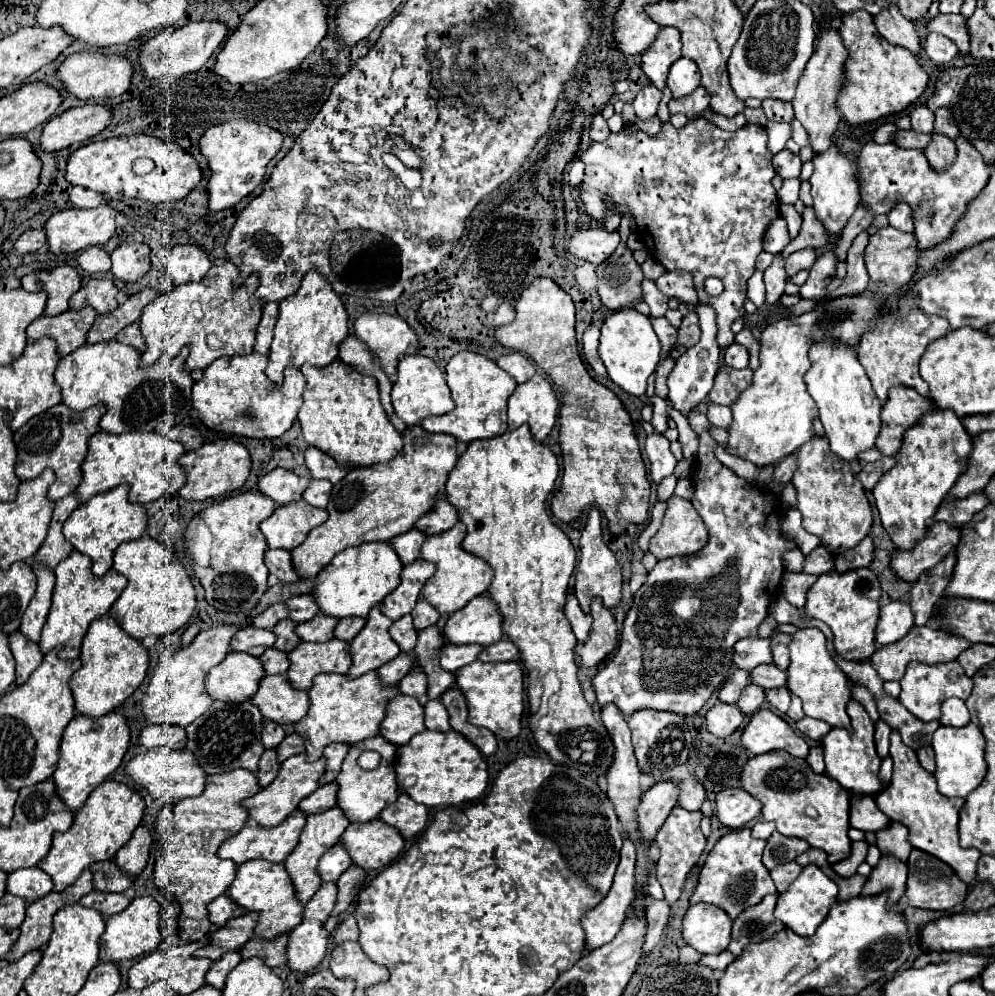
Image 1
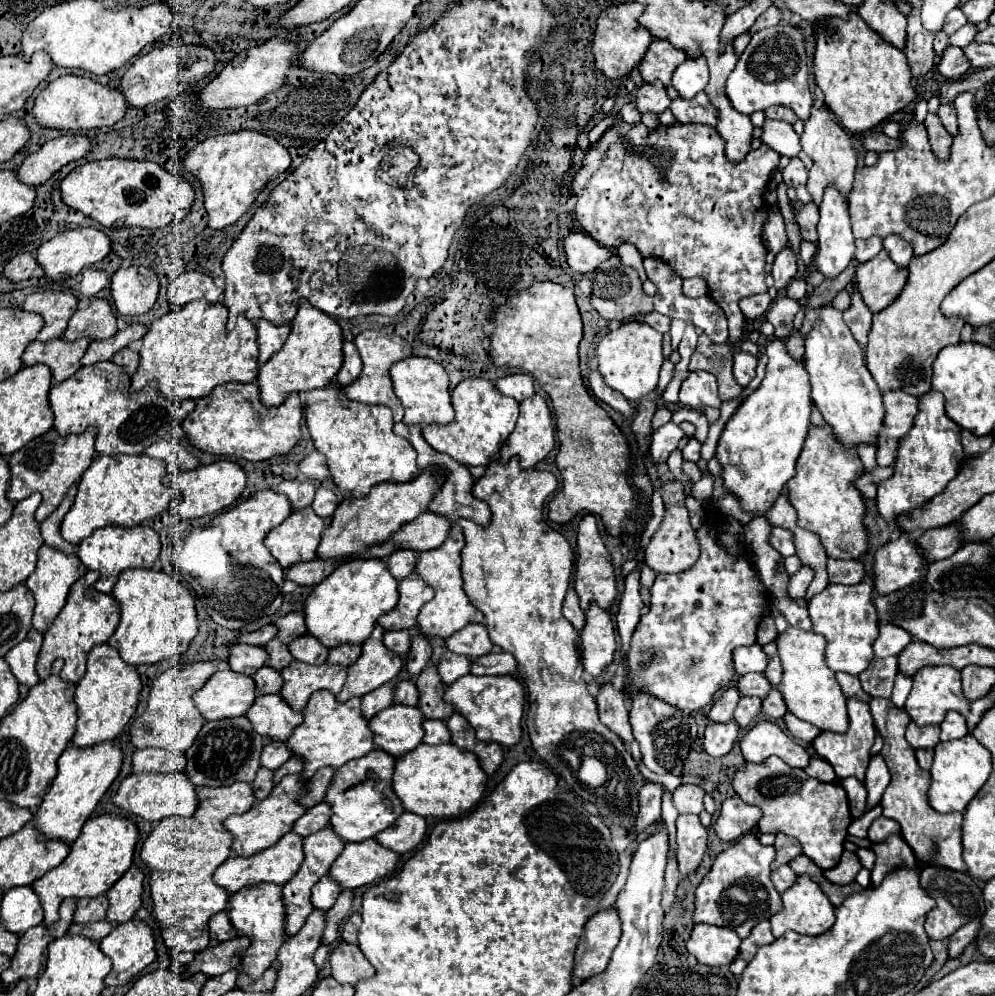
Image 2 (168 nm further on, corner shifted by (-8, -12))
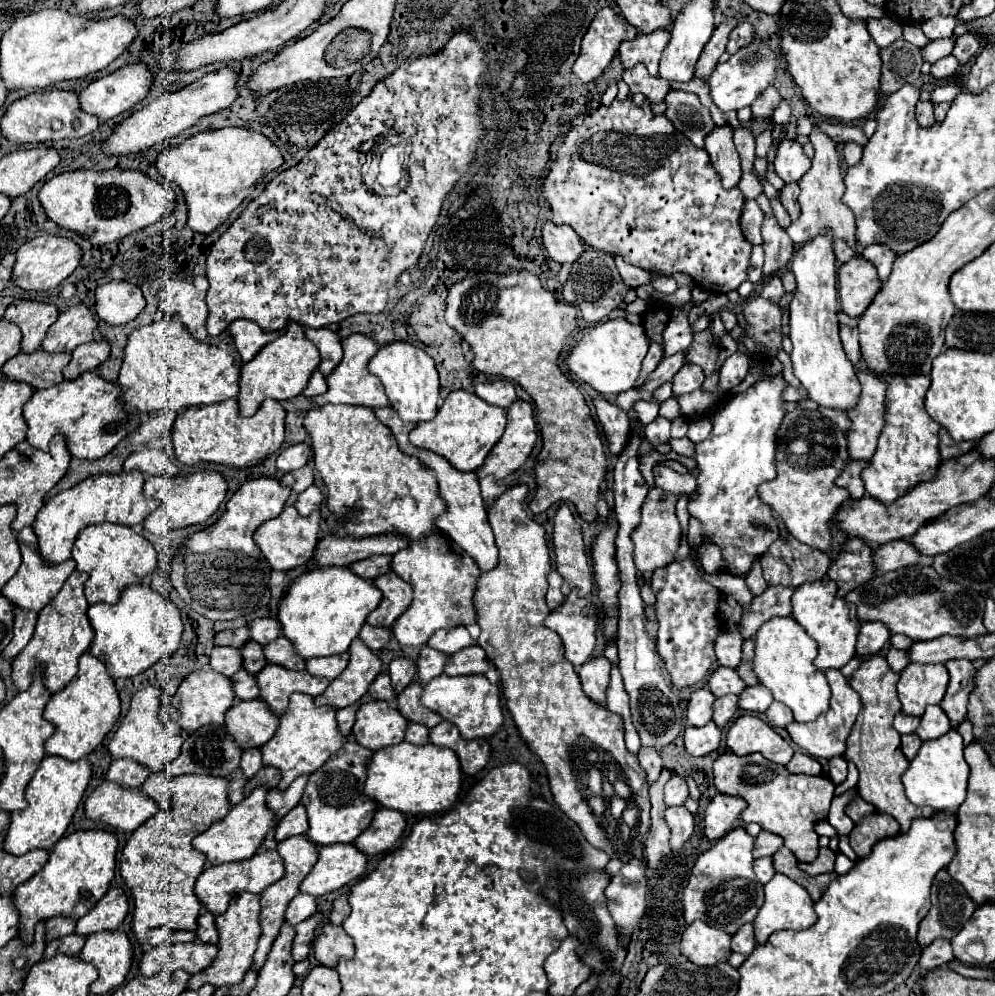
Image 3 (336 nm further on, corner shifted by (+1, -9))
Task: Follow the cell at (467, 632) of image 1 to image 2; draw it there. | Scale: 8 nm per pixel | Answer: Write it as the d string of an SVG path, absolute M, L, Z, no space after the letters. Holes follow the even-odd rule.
M472 623L472 625L456 631L456 635L450 635L446 639L446 647L452 653L476 659L476 657L492 653L494 643L490 643L490 637L482 623Z

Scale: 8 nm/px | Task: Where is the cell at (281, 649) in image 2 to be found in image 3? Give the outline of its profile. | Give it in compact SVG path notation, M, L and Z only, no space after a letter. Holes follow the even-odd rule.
M253 640L243 646L241 656L243 656L243 668L245 668L249 674L257 674L257 672L267 664L267 662L265 662L265 656L263 656L263 646L255 644Z

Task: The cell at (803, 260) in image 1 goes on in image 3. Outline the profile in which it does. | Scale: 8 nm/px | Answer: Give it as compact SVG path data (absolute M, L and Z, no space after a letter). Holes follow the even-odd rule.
M771 276L765 284L763 284L763 288L761 288L761 292L759 292L759 296L763 296L765 300L771 300L771 302L779 302L779 298L785 294L785 290L783 290L783 284L781 284L781 280L779 280L779 276Z

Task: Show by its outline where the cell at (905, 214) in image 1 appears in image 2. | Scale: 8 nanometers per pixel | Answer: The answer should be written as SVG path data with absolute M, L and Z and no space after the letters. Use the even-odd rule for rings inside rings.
M888 235L888 237L884 239L884 249L888 249L890 257L892 257L898 265L902 265L902 267L906 267L906 265L910 263L910 259L914 257L912 245L910 245L906 239L900 239L898 235Z

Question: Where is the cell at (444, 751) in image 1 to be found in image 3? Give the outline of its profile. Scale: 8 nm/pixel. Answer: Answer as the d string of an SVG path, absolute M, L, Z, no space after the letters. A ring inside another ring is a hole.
M409 724L405 742L373 752L371 760L367 762L367 780L363 792L377 800L383 808L391 808L401 814L441 814L449 810L457 802L461 788L459 760L449 748L427 742L429 730L423 724Z

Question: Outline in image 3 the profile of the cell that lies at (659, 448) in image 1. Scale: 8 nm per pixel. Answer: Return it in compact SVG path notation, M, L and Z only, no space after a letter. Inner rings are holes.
M657 416L657 420L653 420L651 424L645 426L645 438L649 440L651 446L669 442L669 428L671 428L671 420Z

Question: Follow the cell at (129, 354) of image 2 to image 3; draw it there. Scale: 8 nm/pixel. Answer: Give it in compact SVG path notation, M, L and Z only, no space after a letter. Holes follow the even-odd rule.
M109 358L109 360L105 360L103 364L99 364L97 368L95 368L95 372L97 372L97 376L101 376L101 378L105 378L105 380L109 380L109 382L117 382L117 374L119 374L119 368L121 368L121 358Z

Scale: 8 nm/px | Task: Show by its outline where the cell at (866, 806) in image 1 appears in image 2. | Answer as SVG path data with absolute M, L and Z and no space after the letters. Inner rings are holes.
M852 777L844 779L844 781L842 781L842 787L844 787L846 793L848 793L848 803L850 803L850 813L852 813L852 817L854 817L854 819L860 819L860 817L866 813L866 799L868 799L866 787L864 787L858 779L852 779Z

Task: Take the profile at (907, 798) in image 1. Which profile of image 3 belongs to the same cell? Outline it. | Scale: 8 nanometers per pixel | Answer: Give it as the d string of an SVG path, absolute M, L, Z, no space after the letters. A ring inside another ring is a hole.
M877 652L875 656L867 658L849 676L849 684L859 694L863 708L857 716L857 722L853 724L851 738L847 738L845 760L853 762L859 768L859 782L857 782L859 794L867 802L871 802L879 812L893 816L899 822L901 832L907 832L915 816L933 816L935 810L913 806L907 800L905 788L901 784L901 776L907 770L909 762L901 752L901 740L899 740L901 736L893 728L893 718L897 712L901 712L901 702L895 690L897 682L899 682L899 672L891 672L883 652Z

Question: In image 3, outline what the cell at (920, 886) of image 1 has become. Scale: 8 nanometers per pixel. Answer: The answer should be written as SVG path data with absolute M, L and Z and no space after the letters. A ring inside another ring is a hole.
M941 870L931 886L931 910L919 924L919 946L925 948L937 938L951 940L961 932L963 924L973 912L975 904L971 898L963 892L963 888L959 888L955 880L951 880L947 870Z

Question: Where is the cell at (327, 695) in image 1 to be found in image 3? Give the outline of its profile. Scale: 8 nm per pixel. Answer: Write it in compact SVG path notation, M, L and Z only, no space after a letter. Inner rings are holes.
M293 694L289 698L287 712L279 718L279 728L275 736L261 746L263 754L263 766L273 766L281 770L281 780L277 784L277 790L285 790L297 776L313 774L317 768L321 768L331 754L335 754L339 748L343 748L345 742L351 740L351 736L345 736L337 728L335 720L335 708L317 708L311 696L305 694Z

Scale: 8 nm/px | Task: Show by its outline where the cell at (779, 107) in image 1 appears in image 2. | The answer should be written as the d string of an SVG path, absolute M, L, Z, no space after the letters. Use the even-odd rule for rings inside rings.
M768 107L766 109L766 117L768 119L776 119L776 121L786 121L786 123L794 123L798 117L794 115L794 111L792 109L788 109L788 107Z

